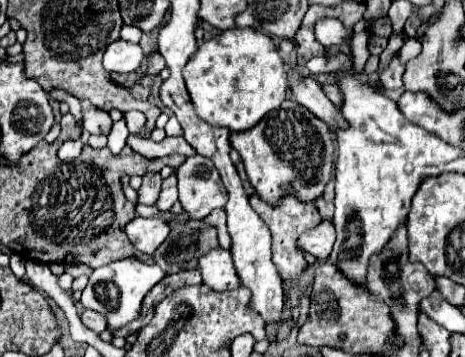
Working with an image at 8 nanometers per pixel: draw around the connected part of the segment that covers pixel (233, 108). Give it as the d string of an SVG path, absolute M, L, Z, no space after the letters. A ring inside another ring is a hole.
M236 27L198 45L194 57L186 63L184 81L198 117L230 131L246 131L286 99L288 71L268 35Z

